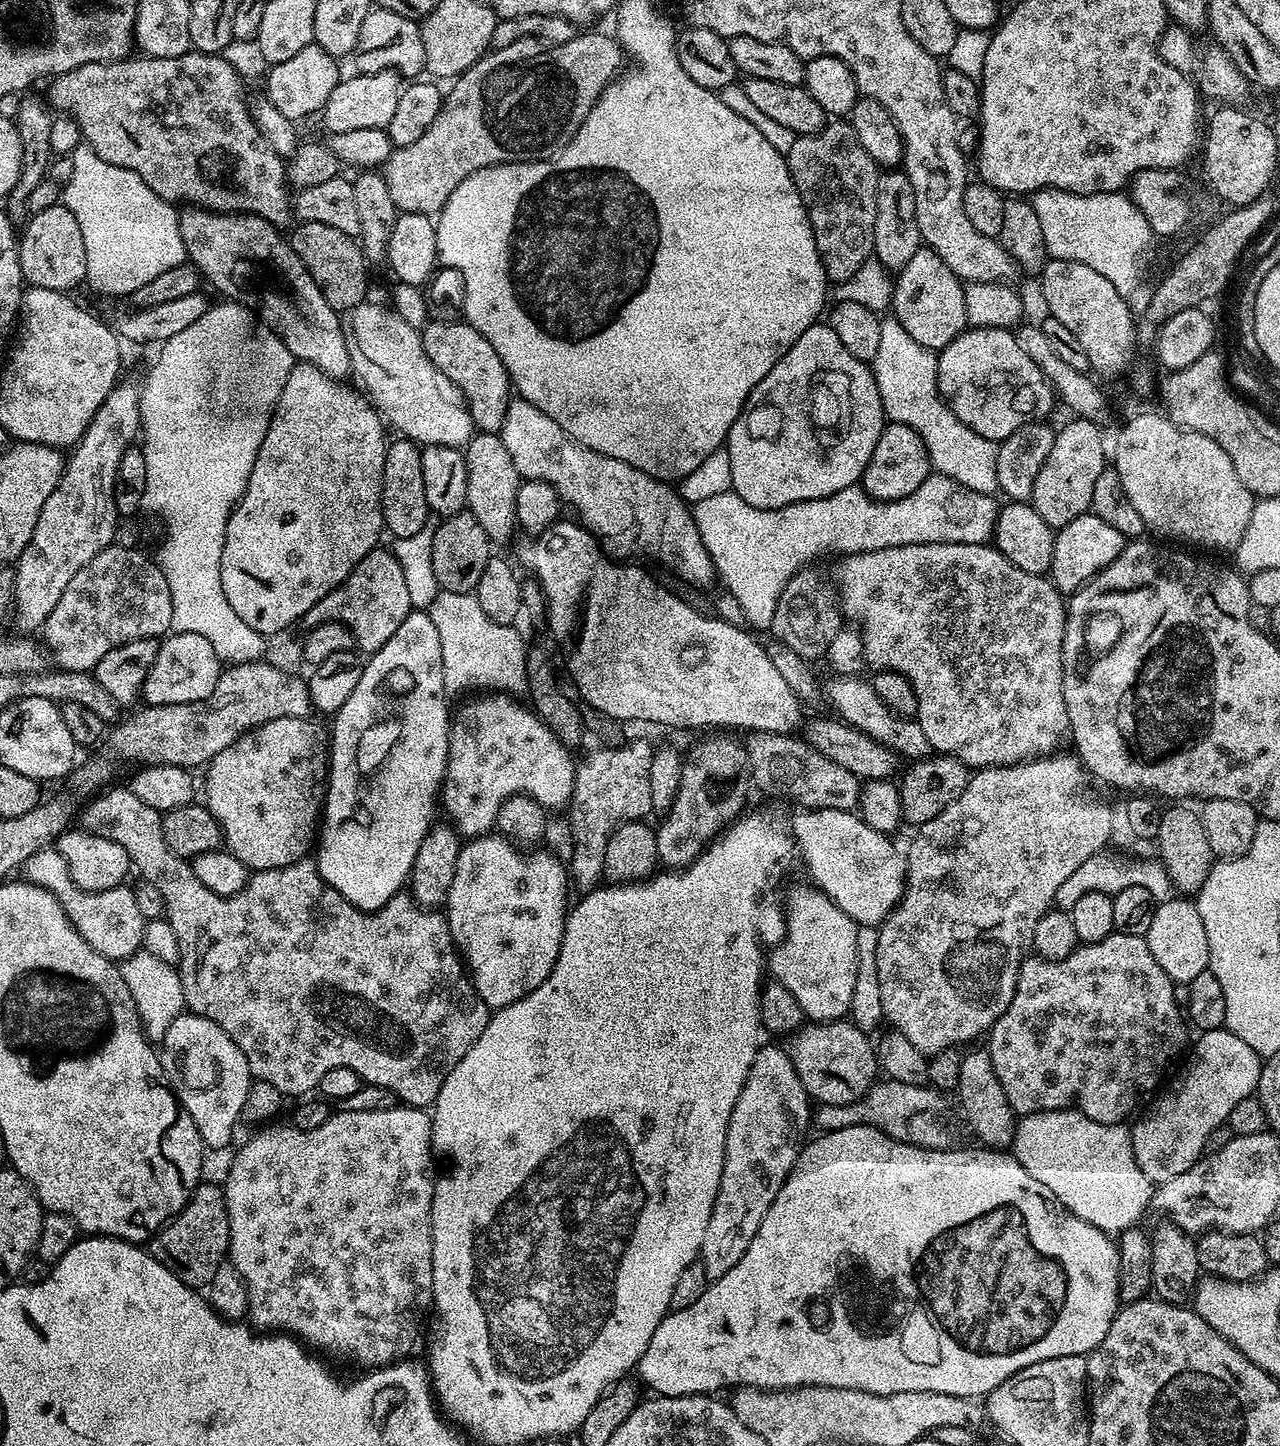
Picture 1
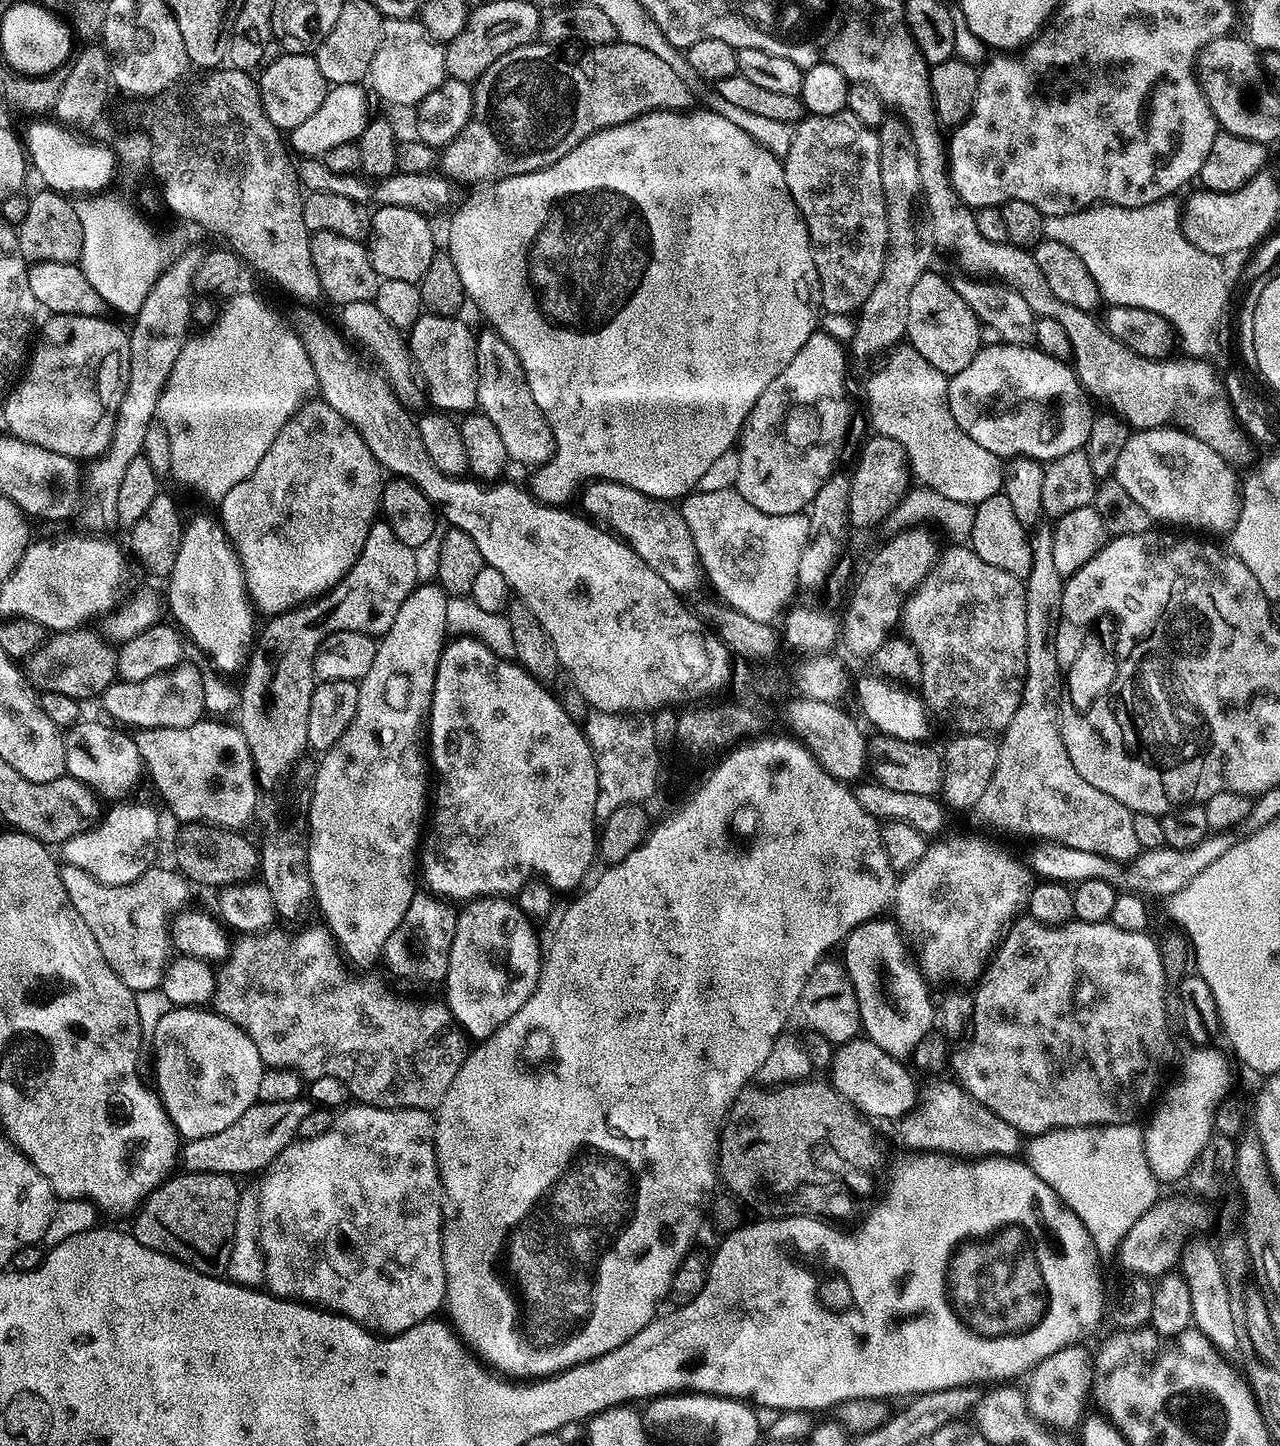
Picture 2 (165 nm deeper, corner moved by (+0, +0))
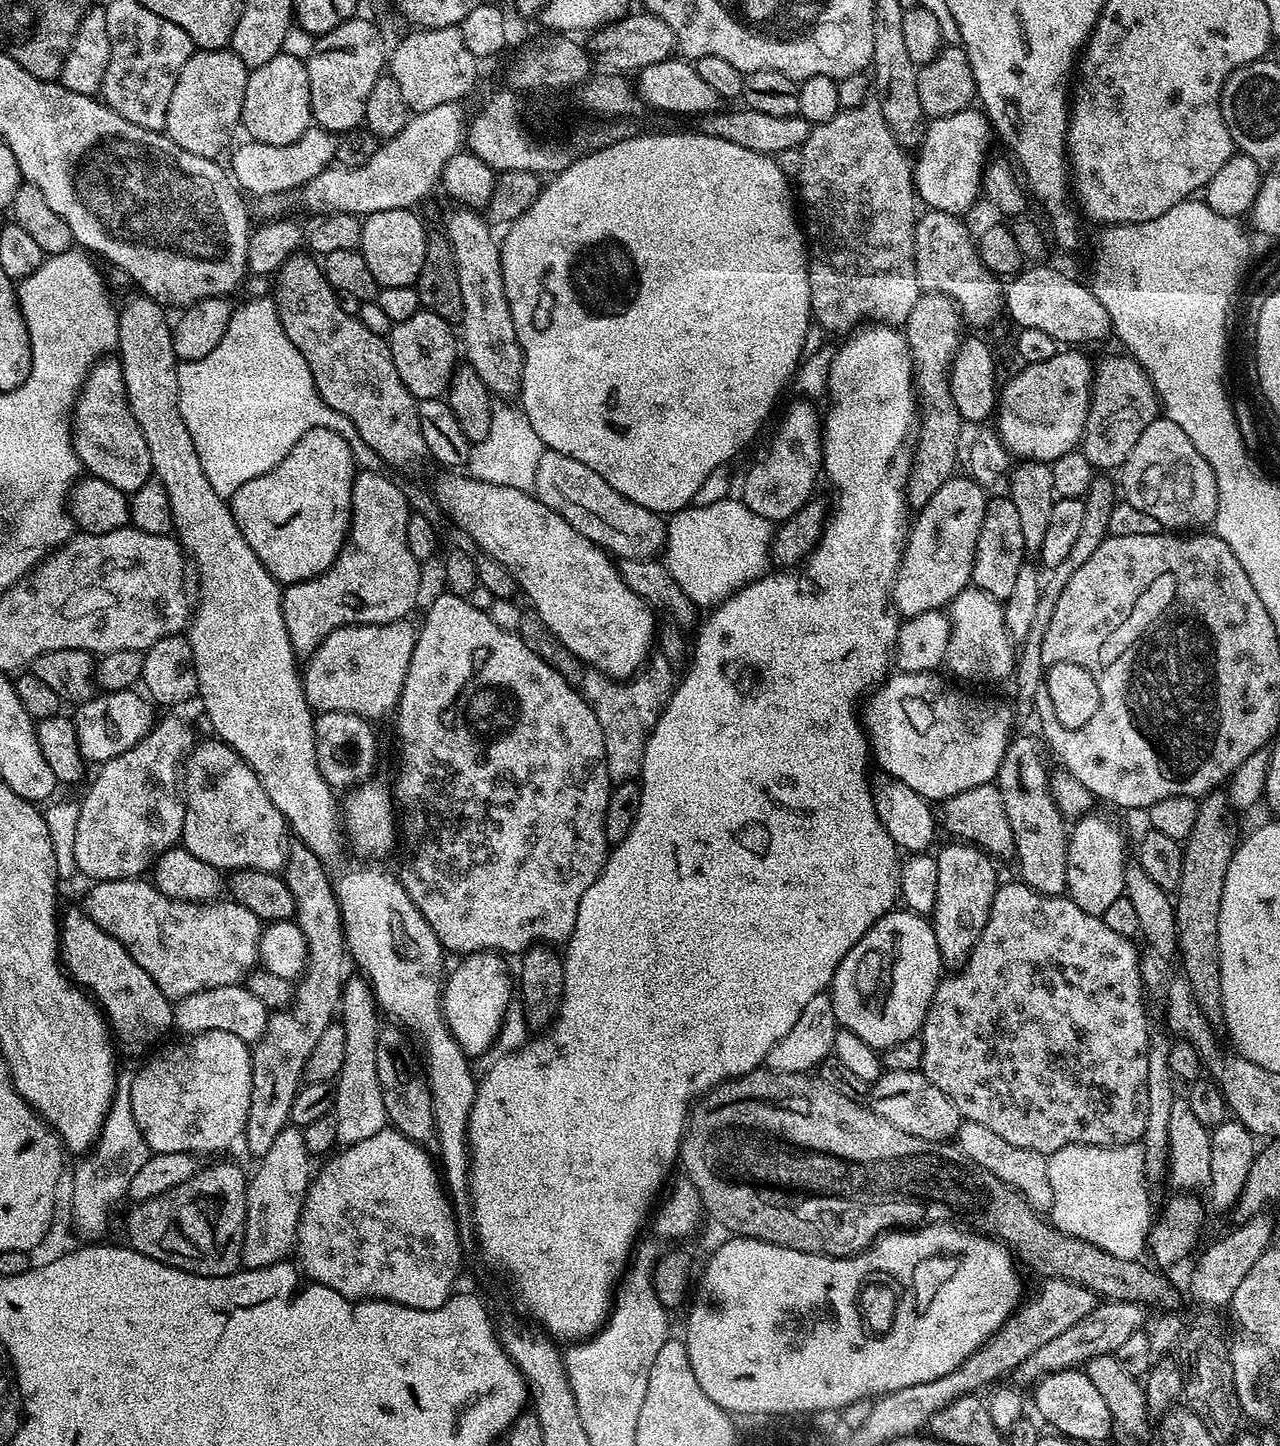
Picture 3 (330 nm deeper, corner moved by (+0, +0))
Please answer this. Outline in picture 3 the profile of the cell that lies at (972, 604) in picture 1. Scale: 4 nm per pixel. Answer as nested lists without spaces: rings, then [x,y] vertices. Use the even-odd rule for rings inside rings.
[[[969,586],[954,598],[950,605],[952,633],[950,646],[946,650],[946,668],[949,668],[955,679],[973,680],[976,684],[992,684],[995,680],[1004,680],[1013,675],[1018,659],[1014,639],[1008,632],[1004,617],[1004,604],[995,600],[975,586]]]

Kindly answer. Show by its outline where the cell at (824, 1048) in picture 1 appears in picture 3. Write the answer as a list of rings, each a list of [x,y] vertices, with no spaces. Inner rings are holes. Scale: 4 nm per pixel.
[[[914,1070],[881,1071],[880,1077],[870,1088],[870,1107],[886,1122],[898,1126],[898,1130],[906,1130],[906,1134],[914,1134],[918,1138],[948,1142],[960,1128],[962,1117],[960,1111],[926,1078],[923,1072]]]

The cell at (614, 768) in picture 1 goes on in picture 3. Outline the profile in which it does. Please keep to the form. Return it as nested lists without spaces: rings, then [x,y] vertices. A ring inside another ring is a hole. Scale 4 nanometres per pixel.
[[[661,654],[649,655],[645,665],[626,680],[615,680],[605,672],[588,670],[584,673],[582,695],[590,710],[594,710],[594,718],[598,718],[598,726],[602,726],[602,742],[606,746],[606,770],[613,782],[636,780],[642,770],[642,758],[646,754],[646,742],[650,738],[653,726],[658,722],[662,710],[668,705],[668,698],[678,683],[677,671]]]

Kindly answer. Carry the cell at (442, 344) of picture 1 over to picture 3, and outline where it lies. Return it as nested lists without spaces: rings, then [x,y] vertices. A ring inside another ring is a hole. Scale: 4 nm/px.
[[[419,310],[413,317],[391,325],[392,333],[387,333],[388,349],[398,369],[398,378],[406,382],[406,390],[417,401],[434,400],[448,391],[452,372],[458,367],[458,336],[453,325],[447,324],[438,314]]]

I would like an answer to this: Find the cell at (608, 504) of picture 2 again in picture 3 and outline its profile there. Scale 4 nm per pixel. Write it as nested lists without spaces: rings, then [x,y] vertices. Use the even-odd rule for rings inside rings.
[[[547,450],[542,454],[538,474],[534,477],[534,495],[550,506],[550,510],[562,514],[574,530],[620,560],[650,560],[665,551],[666,520],[661,513],[646,510],[646,506],[638,506],[638,502],[630,502],[598,478],[590,466],[582,466],[582,462],[566,458],[566,454]]]

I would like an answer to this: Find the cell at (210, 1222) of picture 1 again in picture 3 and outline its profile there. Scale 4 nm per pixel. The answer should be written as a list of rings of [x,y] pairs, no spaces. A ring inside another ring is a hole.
[[[224,1160],[221,1164],[212,1164],[209,1168],[201,1167],[190,1178],[186,1178],[186,1182],[174,1186],[174,1190],[166,1190],[166,1194],[158,1194],[149,1200],[139,1201],[135,1205],[136,1208],[128,1216],[128,1240],[135,1252],[146,1254],[150,1258],[154,1258],[163,1264],[169,1264],[175,1268],[181,1268],[187,1272],[193,1272],[199,1276],[229,1276],[231,1272],[237,1271],[241,1267],[240,1255],[242,1254],[242,1242],[244,1241],[244,1227],[246,1226],[246,1194],[248,1193],[249,1177],[244,1176],[244,1172],[236,1164]]]

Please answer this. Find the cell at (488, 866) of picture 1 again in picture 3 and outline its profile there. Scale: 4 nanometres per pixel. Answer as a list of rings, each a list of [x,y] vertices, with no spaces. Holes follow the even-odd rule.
[[[473,952],[465,955],[456,969],[451,969],[444,988],[444,1018],[452,1037],[470,1058],[480,1056],[497,1043],[508,1005],[513,1003],[514,980],[508,977],[508,964],[499,952]]]

